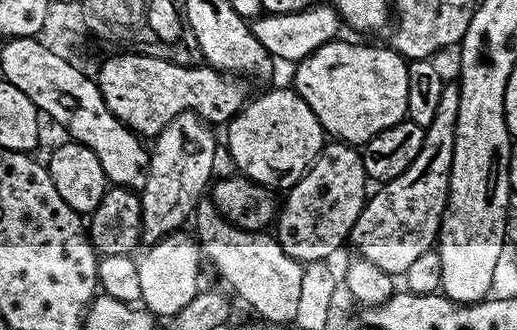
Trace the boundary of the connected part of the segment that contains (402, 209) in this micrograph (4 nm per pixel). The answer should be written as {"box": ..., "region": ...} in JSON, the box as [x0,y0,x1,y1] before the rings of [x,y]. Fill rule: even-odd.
{"box":[349,85,458,277],"region":[[[448,85],[440,97],[440,106],[436,109],[436,117],[432,120],[432,125],[426,127],[424,137],[424,149],[420,149],[420,154],[416,156],[416,161],[400,173],[392,181],[381,184],[377,188],[378,192],[371,194],[366,200],[360,217],[356,217],[356,225],[352,225],[349,246],[354,246],[359,256],[372,265],[377,265],[379,269],[384,269],[384,273],[395,277],[405,276],[408,265],[416,262],[416,257],[420,253],[431,250],[437,244],[438,230],[442,224],[442,214],[448,201],[450,192],[450,166],[452,165],[452,149],[454,148],[454,134],[456,133],[456,113],[458,112],[458,89],[457,86]]]}

